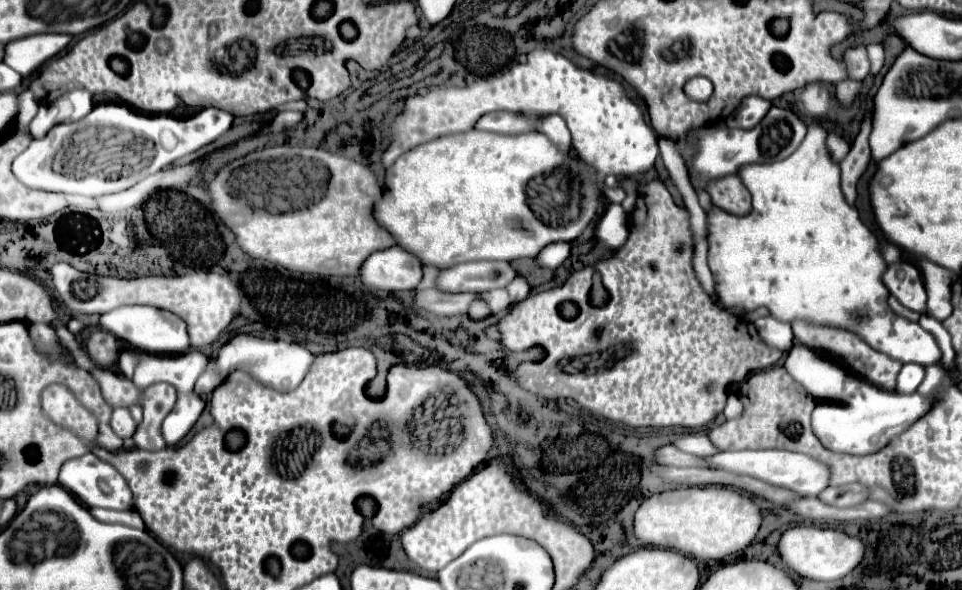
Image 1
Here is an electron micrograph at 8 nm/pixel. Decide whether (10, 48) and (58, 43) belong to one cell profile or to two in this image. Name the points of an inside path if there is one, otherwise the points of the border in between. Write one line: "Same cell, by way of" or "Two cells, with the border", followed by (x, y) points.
Same cell, by way of (50, 40)

